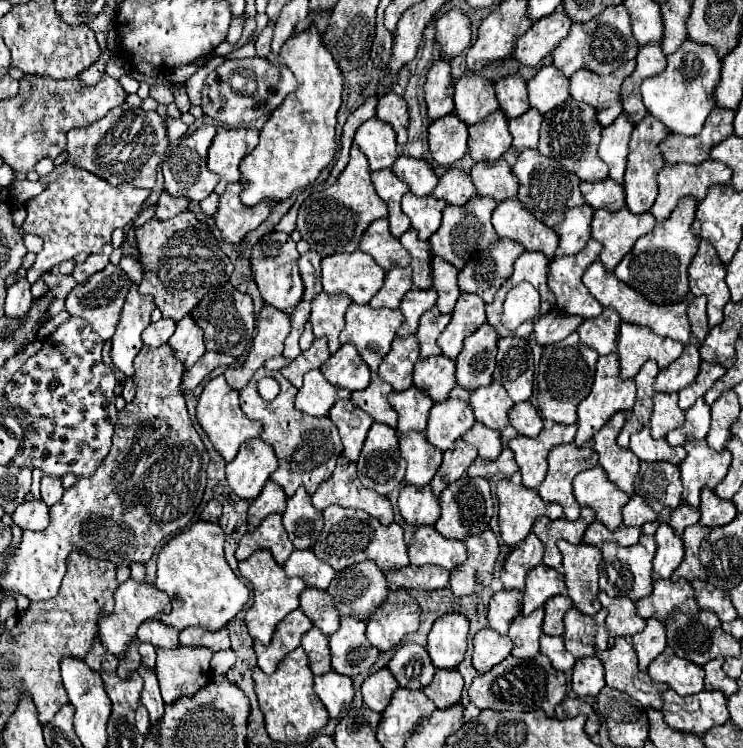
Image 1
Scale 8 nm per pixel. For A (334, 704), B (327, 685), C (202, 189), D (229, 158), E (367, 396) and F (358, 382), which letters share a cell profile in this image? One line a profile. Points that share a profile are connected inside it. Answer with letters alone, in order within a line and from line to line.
A B
C
D
E
F

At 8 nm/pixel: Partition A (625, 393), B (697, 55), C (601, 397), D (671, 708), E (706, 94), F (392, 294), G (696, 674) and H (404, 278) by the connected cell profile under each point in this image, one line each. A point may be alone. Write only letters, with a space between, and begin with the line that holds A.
A C
B E
D
F H
G

